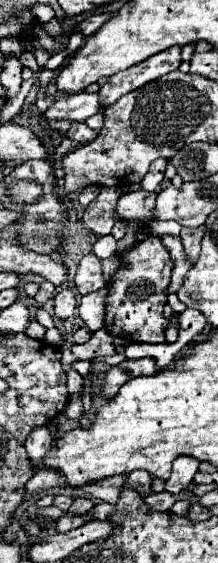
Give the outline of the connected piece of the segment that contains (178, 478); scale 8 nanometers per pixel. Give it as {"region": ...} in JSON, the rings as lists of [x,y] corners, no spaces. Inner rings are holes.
{"region":[[[179,456],[173,462],[171,478],[165,482],[165,490],[169,494],[179,494],[181,490],[189,488],[193,484],[193,476],[197,474],[197,468],[199,468],[199,460],[191,456]]]}

